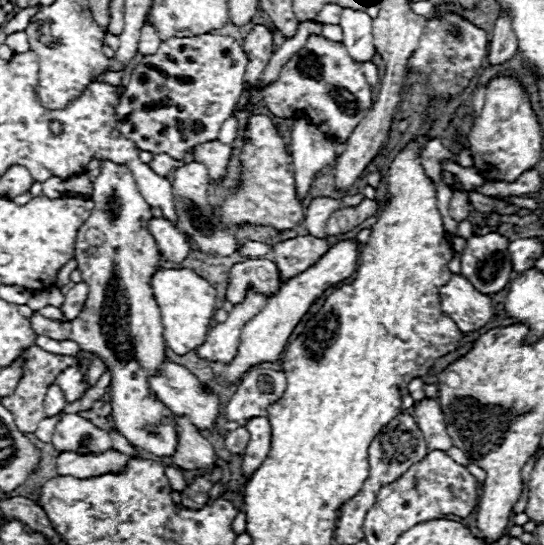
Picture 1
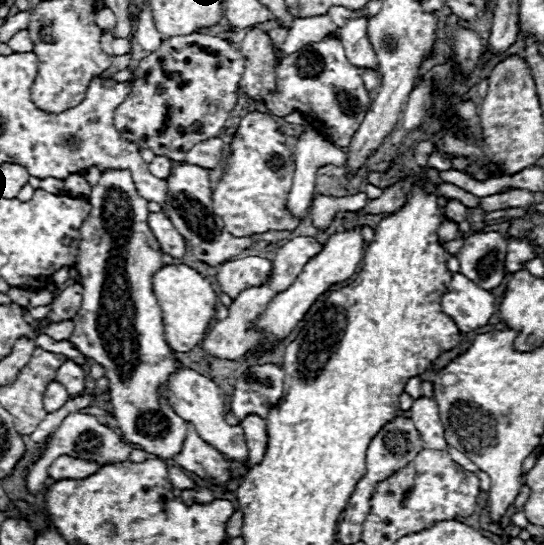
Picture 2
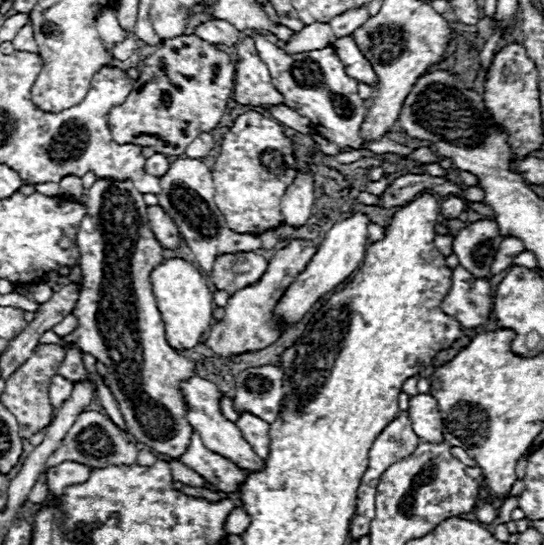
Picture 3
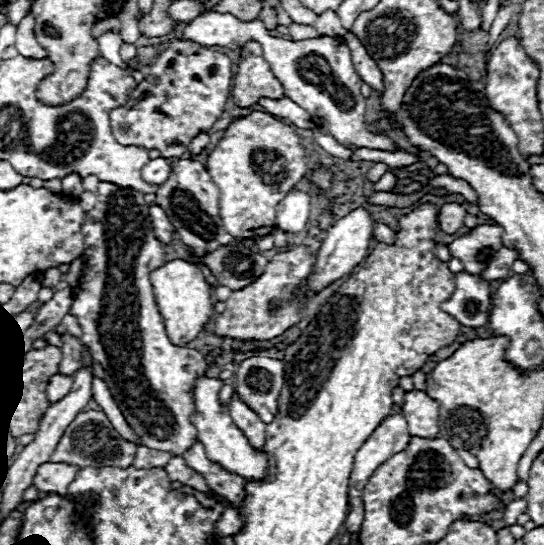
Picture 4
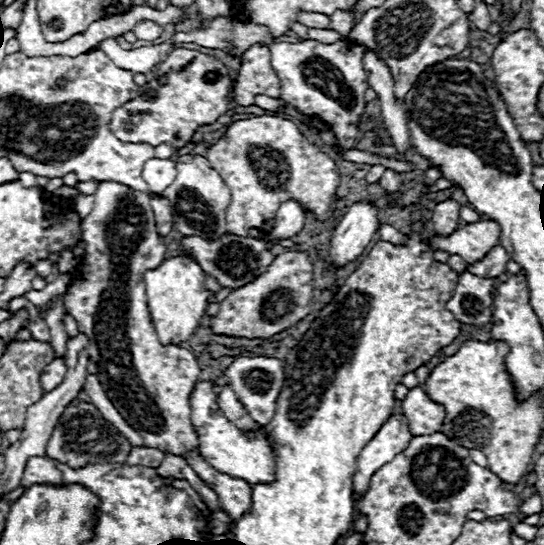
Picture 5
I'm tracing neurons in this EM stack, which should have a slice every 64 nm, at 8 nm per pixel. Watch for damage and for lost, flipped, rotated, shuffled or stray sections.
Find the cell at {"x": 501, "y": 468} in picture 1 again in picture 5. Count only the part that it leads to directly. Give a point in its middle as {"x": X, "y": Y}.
{"x": 483, "y": 414}

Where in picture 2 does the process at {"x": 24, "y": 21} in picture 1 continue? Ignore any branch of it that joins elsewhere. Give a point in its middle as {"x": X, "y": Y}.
{"x": 13, "y": 25}

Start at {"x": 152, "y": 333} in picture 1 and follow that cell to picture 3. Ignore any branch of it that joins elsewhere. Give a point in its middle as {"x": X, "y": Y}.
{"x": 117, "y": 319}

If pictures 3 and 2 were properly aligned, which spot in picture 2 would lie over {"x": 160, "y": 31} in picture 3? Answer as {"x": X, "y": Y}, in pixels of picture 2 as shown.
{"x": 161, "y": 32}

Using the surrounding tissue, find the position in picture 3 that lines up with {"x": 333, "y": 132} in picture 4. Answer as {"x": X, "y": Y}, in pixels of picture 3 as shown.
{"x": 331, "y": 134}

